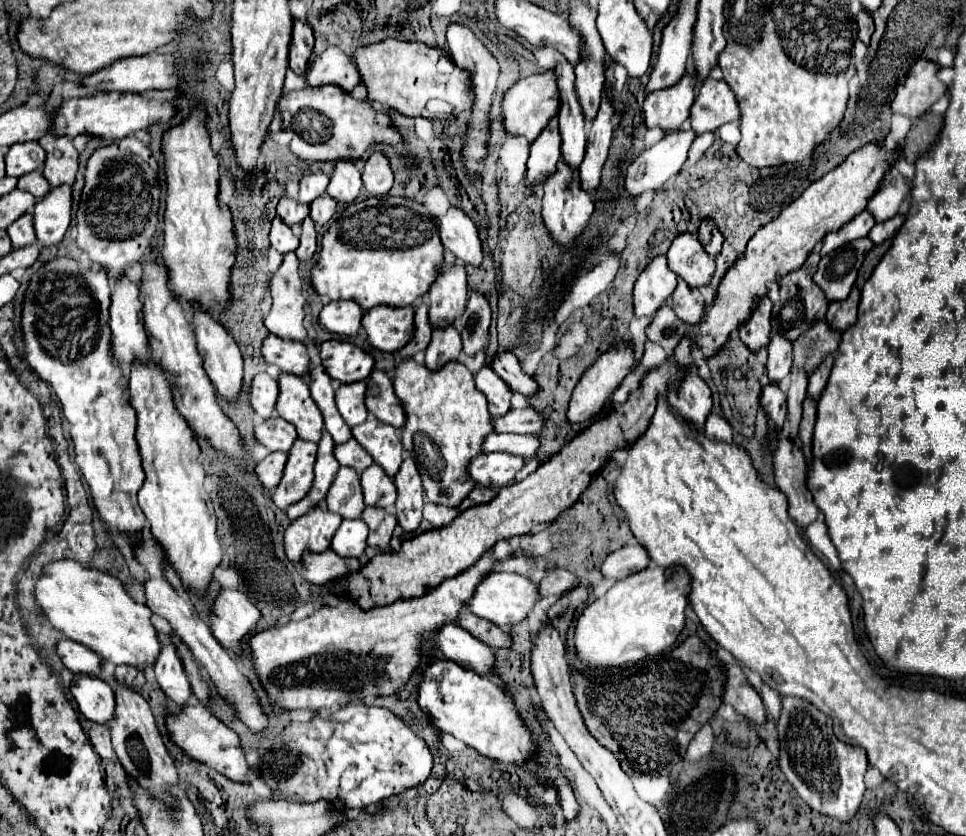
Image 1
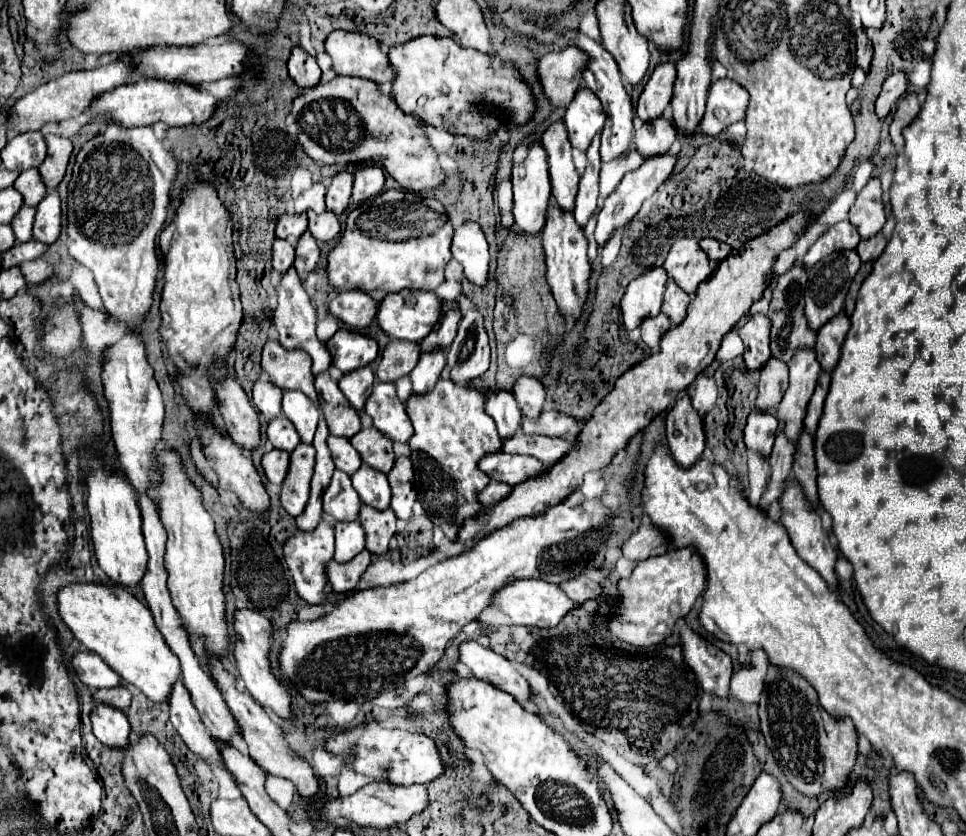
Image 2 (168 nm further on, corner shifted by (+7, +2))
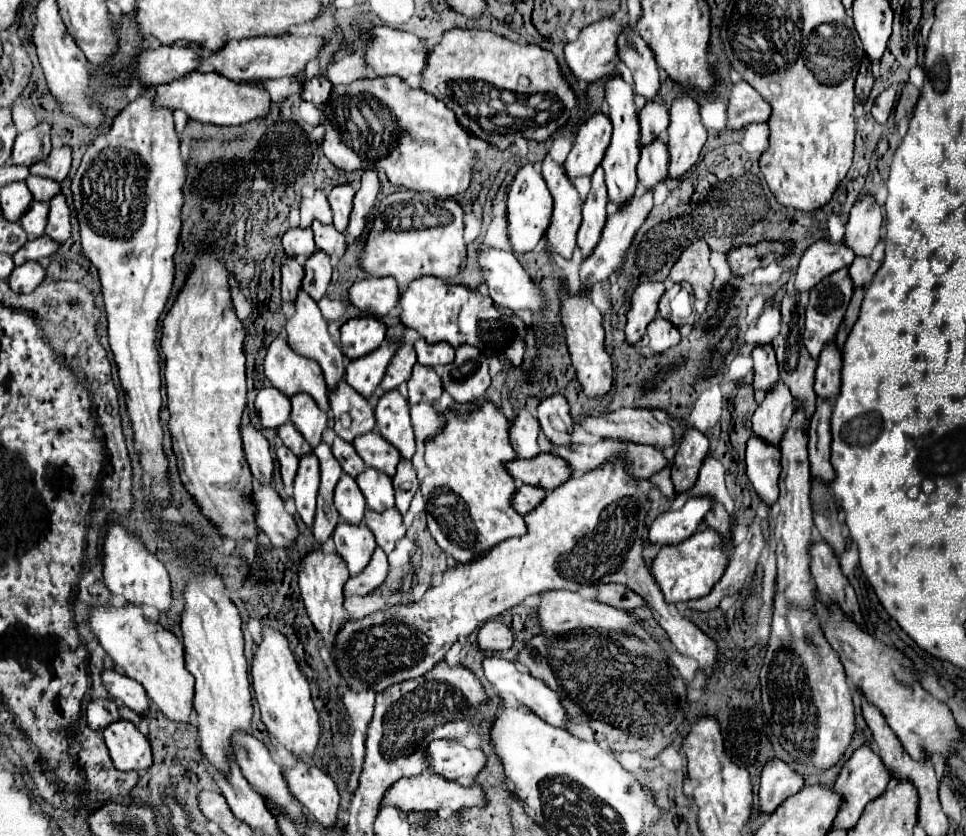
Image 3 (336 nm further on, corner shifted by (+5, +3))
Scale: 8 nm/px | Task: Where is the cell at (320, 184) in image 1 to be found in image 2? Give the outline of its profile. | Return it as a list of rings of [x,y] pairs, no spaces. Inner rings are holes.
[[[321,182],[313,184],[311,188],[303,190],[297,198],[295,198],[295,212],[307,212],[307,210],[313,210],[317,214],[323,212],[325,208],[325,186]]]

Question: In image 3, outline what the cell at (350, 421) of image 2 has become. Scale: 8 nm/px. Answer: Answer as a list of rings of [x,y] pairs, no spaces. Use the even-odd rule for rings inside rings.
[[[341,381],[337,393],[329,395],[331,411],[335,415],[335,433],[351,443],[357,435],[369,433],[375,427],[375,411],[365,397],[361,397],[351,385]]]

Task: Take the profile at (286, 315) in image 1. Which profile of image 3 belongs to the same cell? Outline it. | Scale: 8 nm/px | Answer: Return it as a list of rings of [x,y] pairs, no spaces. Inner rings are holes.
[[[301,291],[297,295],[297,301],[295,301],[295,315],[289,319],[287,323],[287,335],[289,335],[289,347],[303,355],[303,357],[309,357],[309,359],[317,359],[323,373],[325,373],[325,381],[327,381],[327,387],[329,391],[335,391],[337,389],[337,383],[343,379],[345,375],[345,365],[343,365],[343,351],[333,343],[329,331],[327,331],[327,321],[323,319],[317,303],[305,293]]]

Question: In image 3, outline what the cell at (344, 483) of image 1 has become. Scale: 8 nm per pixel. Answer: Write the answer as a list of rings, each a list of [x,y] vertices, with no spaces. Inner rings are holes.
[[[347,473],[341,475],[341,479],[335,487],[335,507],[337,507],[343,521],[353,523],[353,525],[363,521],[365,497],[363,497],[361,489],[357,487],[355,479],[349,477]]]

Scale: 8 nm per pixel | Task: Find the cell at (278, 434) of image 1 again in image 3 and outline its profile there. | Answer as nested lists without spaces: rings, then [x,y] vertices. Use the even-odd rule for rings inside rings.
[[[289,423],[289,425],[283,425],[281,431],[279,431],[279,437],[281,441],[285,443],[285,447],[289,447],[297,457],[303,457],[307,453],[311,453],[311,445],[305,441],[305,437]]]

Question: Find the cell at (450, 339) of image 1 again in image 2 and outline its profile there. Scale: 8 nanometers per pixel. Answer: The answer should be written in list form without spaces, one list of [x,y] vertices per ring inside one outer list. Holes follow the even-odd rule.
[[[435,346],[431,352],[421,354],[419,364],[411,370],[413,392],[425,394],[425,392],[433,390],[443,366],[445,366],[445,350],[441,346]]]

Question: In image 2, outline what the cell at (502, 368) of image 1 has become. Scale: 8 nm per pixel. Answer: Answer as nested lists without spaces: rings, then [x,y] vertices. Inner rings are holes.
[[[519,376],[513,384],[513,396],[527,418],[537,418],[545,402],[545,390],[539,380],[529,376]]]

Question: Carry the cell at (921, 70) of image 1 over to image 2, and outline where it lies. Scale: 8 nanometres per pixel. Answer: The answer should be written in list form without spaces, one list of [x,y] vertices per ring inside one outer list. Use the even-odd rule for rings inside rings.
[[[903,70],[891,74],[891,78],[887,78],[887,82],[883,84],[883,90],[877,98],[877,104],[875,104],[875,110],[877,110],[877,116],[883,120],[891,108],[895,106],[895,102],[907,92],[907,74]]]

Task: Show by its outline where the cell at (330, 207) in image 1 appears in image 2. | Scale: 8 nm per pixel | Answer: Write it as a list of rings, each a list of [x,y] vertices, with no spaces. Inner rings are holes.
[[[325,210],[323,214],[315,214],[315,212],[307,212],[309,216],[309,232],[319,240],[319,242],[327,242],[331,238],[335,238],[341,232],[339,226],[339,218],[335,214],[331,214],[329,210]]]

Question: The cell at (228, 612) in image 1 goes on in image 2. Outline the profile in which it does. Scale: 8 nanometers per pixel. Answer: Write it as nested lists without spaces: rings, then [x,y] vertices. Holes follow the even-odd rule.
[[[247,608],[235,610],[233,614],[233,628],[235,628],[235,640],[233,640],[233,656],[237,662],[237,670],[239,676],[245,680],[245,688],[249,690],[249,694],[267,710],[275,712],[279,718],[289,718],[291,716],[291,698],[289,698],[289,688],[283,686],[269,670],[269,660],[267,660],[267,652],[269,652],[269,636],[271,636],[271,622]]]

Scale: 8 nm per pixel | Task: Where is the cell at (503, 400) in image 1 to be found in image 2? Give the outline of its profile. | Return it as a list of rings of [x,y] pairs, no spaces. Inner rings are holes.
[[[489,390],[485,396],[485,412],[495,420],[501,436],[511,436],[519,430],[521,410],[509,390]]]

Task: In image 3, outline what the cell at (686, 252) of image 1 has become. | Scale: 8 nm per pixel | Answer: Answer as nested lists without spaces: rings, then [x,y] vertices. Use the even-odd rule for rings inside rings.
[[[705,241],[693,243],[673,265],[669,279],[673,283],[689,283],[697,299],[707,299],[713,291],[713,267],[709,263],[709,247]]]

